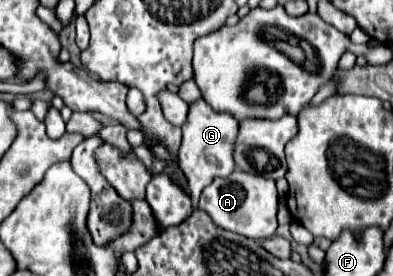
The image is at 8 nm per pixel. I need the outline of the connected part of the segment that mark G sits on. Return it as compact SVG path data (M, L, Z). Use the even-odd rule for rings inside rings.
M195 100L189 104L187 120L181 126L183 140L179 148L179 168L189 182L189 192L193 209L198 208L201 190L211 184L215 176L229 176L235 170L233 162L233 142L235 132L239 130L237 120L227 112L215 112L205 100Z

